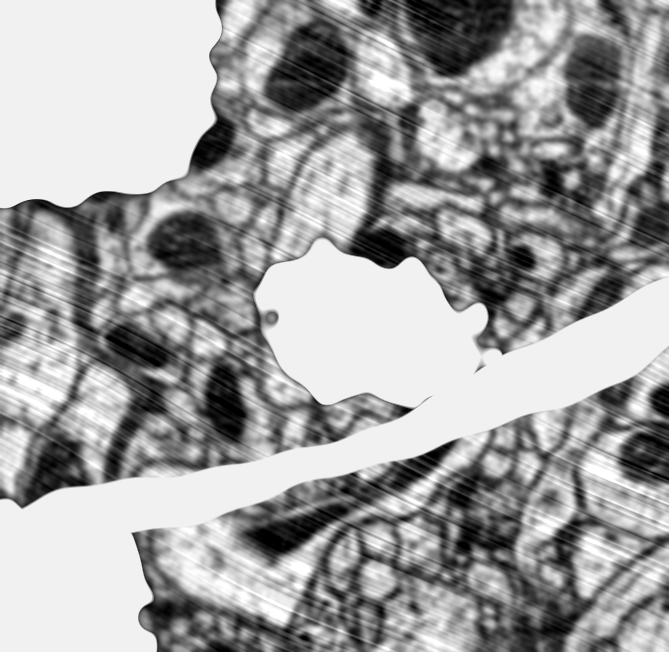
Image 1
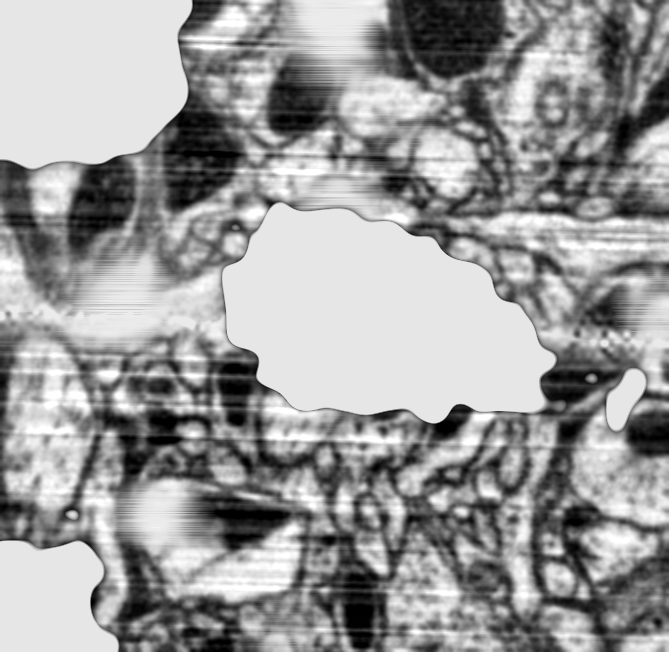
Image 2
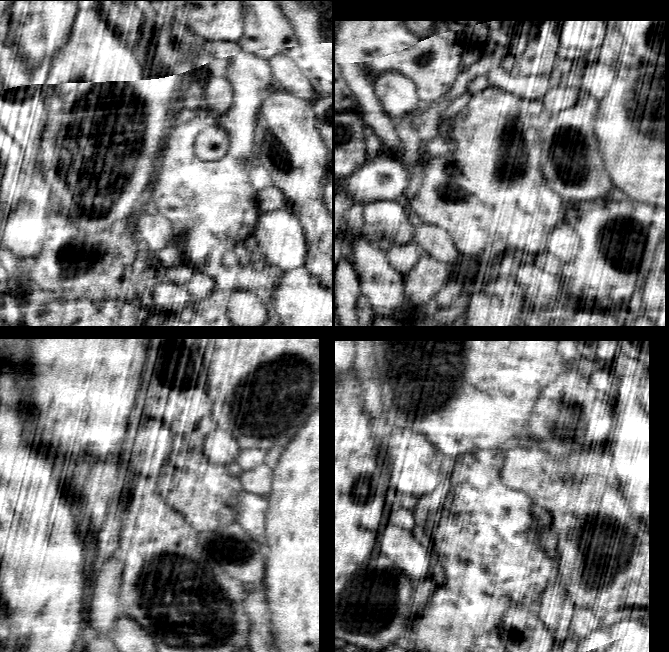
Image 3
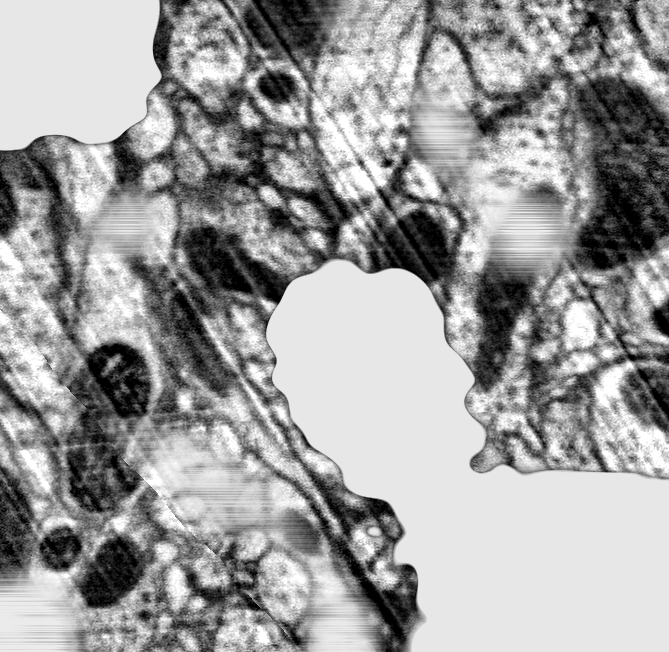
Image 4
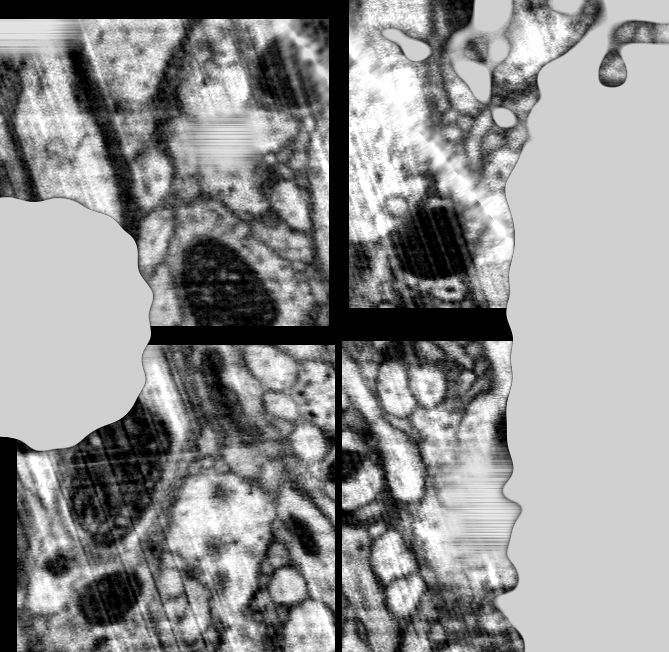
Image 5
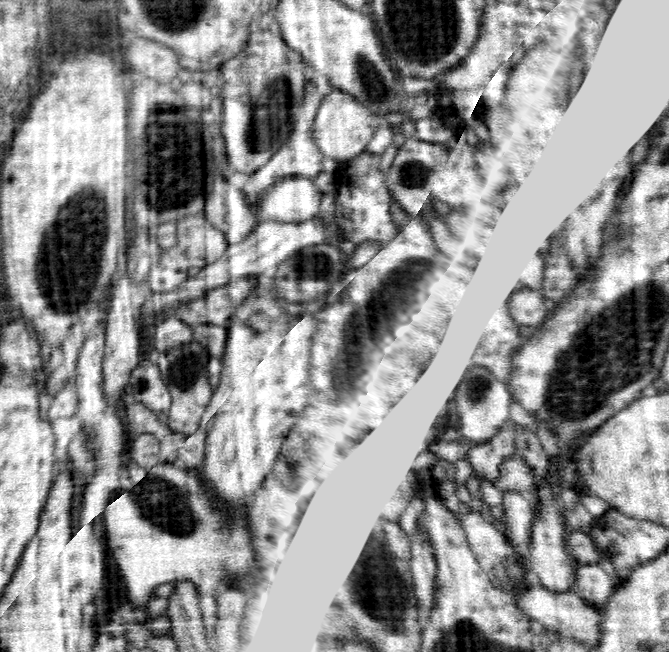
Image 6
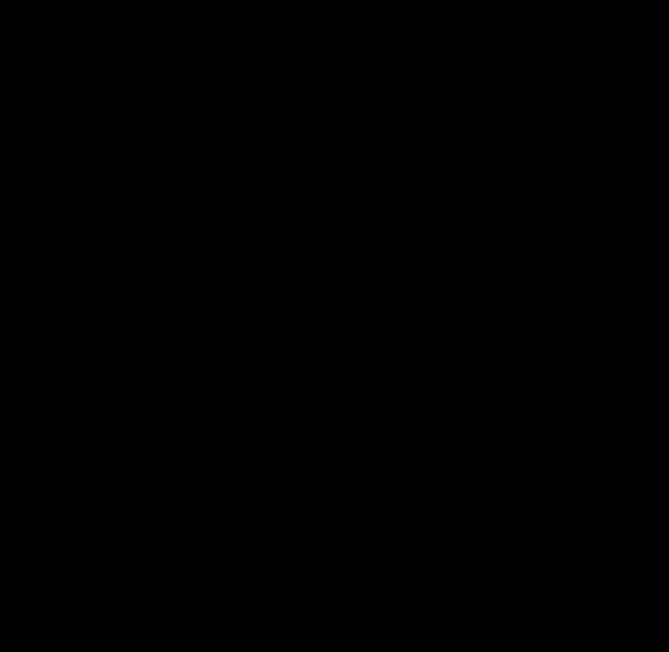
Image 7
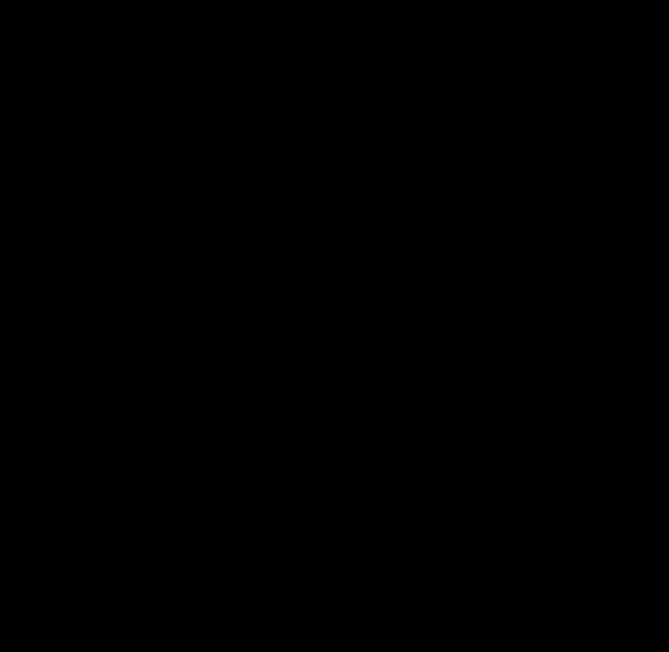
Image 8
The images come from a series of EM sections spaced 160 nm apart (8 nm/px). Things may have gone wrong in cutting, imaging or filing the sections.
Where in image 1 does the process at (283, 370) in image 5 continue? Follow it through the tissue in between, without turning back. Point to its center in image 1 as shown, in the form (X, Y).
(233, 305)

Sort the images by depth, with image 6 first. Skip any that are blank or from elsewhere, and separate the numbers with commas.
6, 2, 1, 3, 5, 4

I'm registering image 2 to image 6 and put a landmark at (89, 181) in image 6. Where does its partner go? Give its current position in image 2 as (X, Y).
(107, 170)

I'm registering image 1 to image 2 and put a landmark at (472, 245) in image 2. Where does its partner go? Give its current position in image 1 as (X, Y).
(475, 230)

